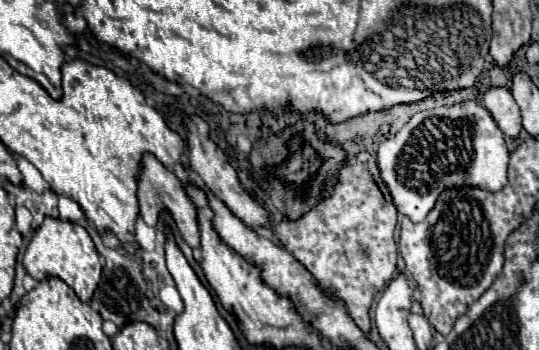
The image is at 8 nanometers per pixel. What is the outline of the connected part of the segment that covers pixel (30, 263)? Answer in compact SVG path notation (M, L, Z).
M46 217L44 223L36 229L36 233L24 253L22 263L36 281L42 281L48 277L60 277L74 289L74 293L82 301L90 301L102 273L102 258L96 251L94 241L88 235L88 231L70 221L60 221L60 219L52 219L52 217Z

